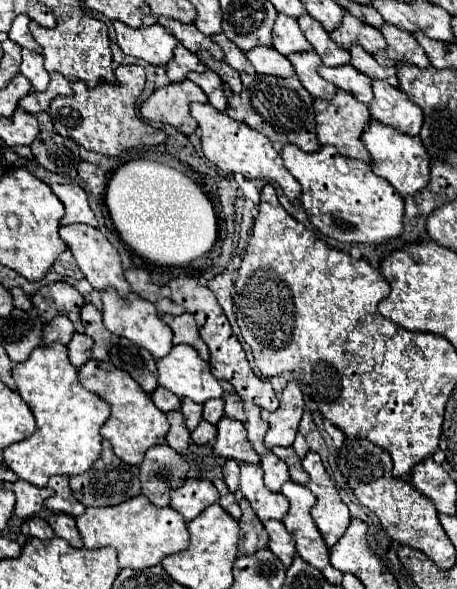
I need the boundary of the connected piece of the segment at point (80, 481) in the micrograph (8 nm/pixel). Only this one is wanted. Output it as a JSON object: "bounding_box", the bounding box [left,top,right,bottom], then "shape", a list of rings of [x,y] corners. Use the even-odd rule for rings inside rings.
{"bounding_box":[70,439,140,507],"shape":[[[104,439],[102,441],[102,455],[100,459],[82,475],[72,475],[70,477],[70,489],[74,497],[84,505],[84,507],[108,507],[108,505],[118,505],[122,501],[128,501],[136,495],[140,495],[140,479],[138,479],[138,467],[126,465],[120,461],[110,443]]]}

